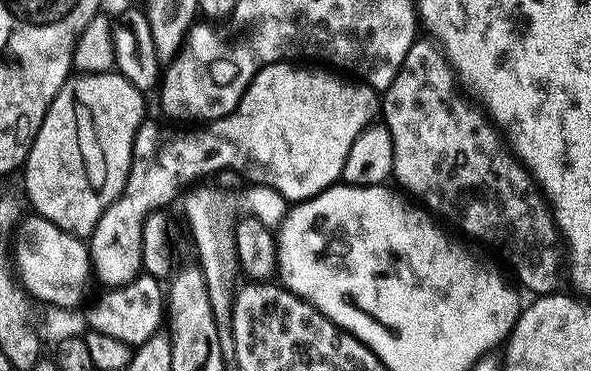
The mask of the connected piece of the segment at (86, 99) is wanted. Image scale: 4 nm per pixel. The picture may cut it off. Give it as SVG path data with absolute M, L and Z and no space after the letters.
M118 72L76 73L68 77L65 85L57 92L53 104L49 104L45 120L41 120L41 128L21 167L23 190L31 201L30 209L34 213L57 224L57 228L69 232L75 238L90 239L105 208L109 208L109 204L113 204L113 200L117 200L125 188L133 156L133 140L137 136L137 128L145 120L143 98L144 91L138 90Z

